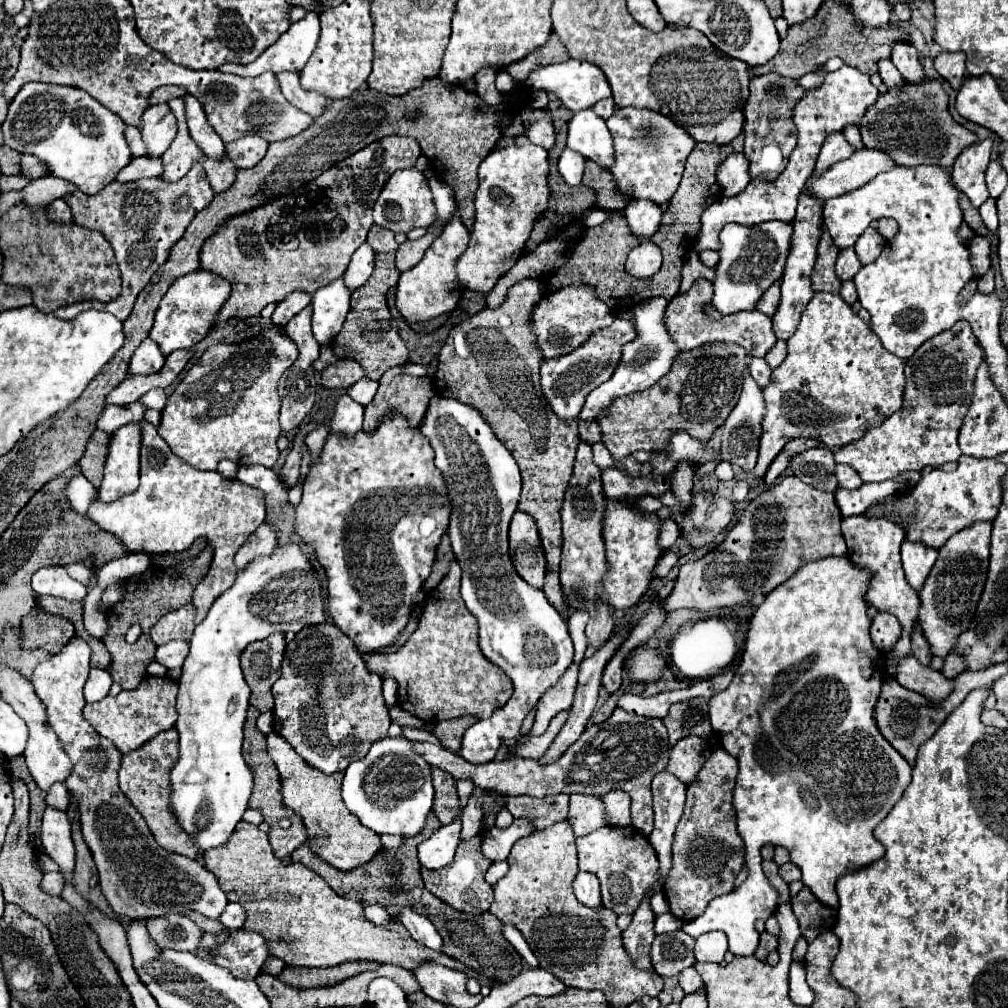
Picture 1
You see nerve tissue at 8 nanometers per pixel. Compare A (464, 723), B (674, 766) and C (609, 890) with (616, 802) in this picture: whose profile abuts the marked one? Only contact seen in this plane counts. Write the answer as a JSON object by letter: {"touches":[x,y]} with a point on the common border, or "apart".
{"A":"apart","B":"apart","C":{"touches":[618,826]}}

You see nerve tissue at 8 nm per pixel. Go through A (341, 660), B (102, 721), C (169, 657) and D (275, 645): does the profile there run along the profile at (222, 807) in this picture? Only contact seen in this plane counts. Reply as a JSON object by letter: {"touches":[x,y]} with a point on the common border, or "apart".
{"A":{"touches":[309,626]},"B":{"touches":[175,703]},"C":{"touches":[186,655]},"D":{"touches":[257,640]}}

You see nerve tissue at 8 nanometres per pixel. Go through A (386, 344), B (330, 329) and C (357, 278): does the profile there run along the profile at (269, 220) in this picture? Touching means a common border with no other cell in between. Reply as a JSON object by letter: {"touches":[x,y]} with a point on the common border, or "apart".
{"A":{"touches":[368,232]},"B":{"touches":[327,283]},"C":{"touches":[351,257]}}

